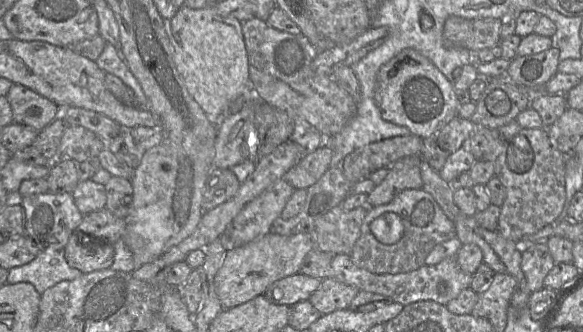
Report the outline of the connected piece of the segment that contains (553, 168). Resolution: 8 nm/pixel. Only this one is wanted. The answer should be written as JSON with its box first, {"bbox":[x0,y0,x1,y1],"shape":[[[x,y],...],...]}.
{"bbox":[494,128,566,242],"shape":[[[522,128],[511,139],[503,140],[503,150],[494,166],[495,177],[506,189],[506,199],[500,207],[499,234],[520,242],[523,236],[557,222],[566,201],[566,156],[552,146],[547,129]]]}

